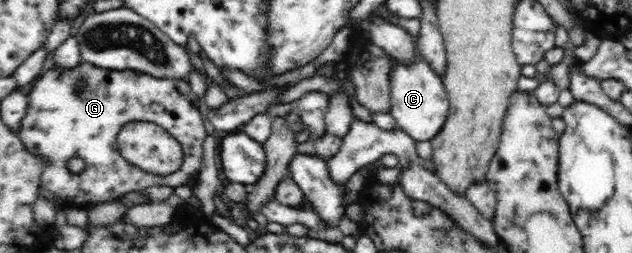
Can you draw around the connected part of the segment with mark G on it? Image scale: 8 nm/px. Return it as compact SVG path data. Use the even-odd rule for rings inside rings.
M80 62L71 70L64 68L50 68L38 76L27 89L28 107L19 127L18 136L22 140L28 152L33 153L46 162L42 171L41 187L50 191L54 197L63 200L64 206L88 207L110 199L118 199L130 192L142 192L154 185L166 185L166 187L180 187L186 184L188 179L199 173L204 167L204 139L206 139L206 127L202 122L202 114L198 107L190 100L191 87L187 80L152 77L137 70L111 70L100 68L96 64ZM131 121L150 121L168 130L172 137L180 142L183 151L183 162L176 173L165 176L143 173L137 167L123 161L117 144L117 135L120 128ZM72 157L83 159L86 167L79 174L72 174L66 168L66 163Z

